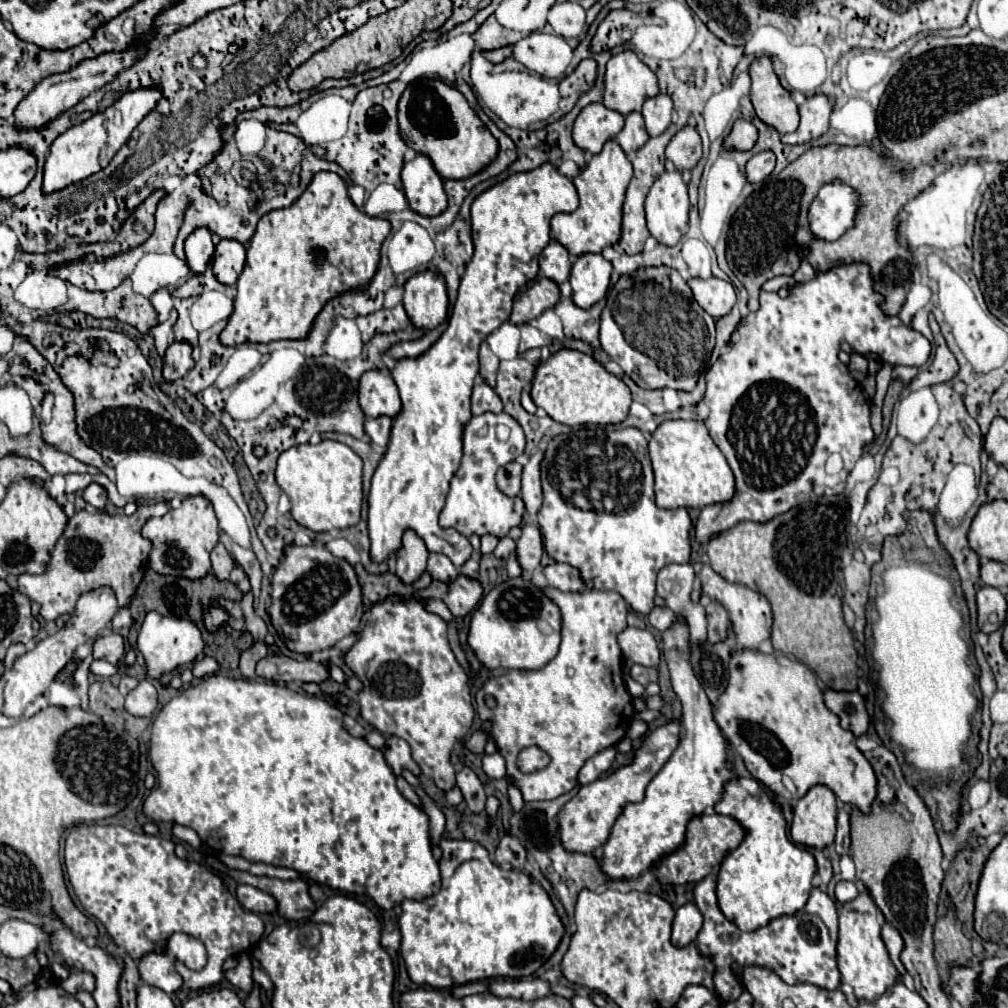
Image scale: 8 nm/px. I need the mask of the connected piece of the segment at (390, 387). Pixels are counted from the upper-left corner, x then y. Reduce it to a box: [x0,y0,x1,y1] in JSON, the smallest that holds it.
[358,371,402,419]

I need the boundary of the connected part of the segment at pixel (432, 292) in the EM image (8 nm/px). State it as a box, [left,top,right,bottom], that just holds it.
[404,271,448,331]

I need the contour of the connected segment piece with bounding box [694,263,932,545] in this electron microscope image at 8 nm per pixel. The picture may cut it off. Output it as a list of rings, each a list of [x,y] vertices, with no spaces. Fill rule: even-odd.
[[[838,265],[826,273],[818,273],[816,279],[818,281],[812,279],[796,285],[788,299],[782,299],[778,293],[762,291],[760,309],[746,317],[744,327],[732,335],[728,351],[722,353],[706,373],[704,403],[708,405],[710,415],[704,423],[736,477],[736,495],[728,503],[708,505],[700,511],[694,537],[702,545],[740,521],[770,521],[788,509],[822,495],[826,487],[836,487],[842,477],[848,477],[856,459],[862,455],[864,445],[874,441],[870,405],[860,395],[860,387],[850,377],[846,365],[838,359],[840,341],[846,339],[856,353],[876,353],[883,363],[893,366],[920,367],[930,357],[932,346],[924,335],[906,327],[898,317],[884,317],[880,309],[884,299],[872,289],[868,265]],[[832,453],[842,455],[844,467],[840,473],[846,471],[846,475],[828,475],[824,471],[826,459]]]

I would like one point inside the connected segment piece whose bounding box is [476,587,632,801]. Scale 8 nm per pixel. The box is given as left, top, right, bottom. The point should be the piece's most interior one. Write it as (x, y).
(578, 704)

